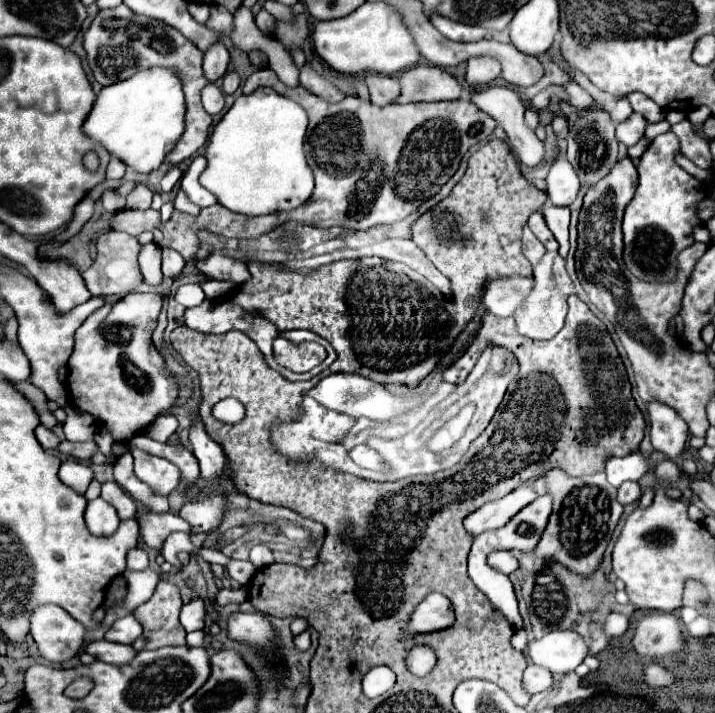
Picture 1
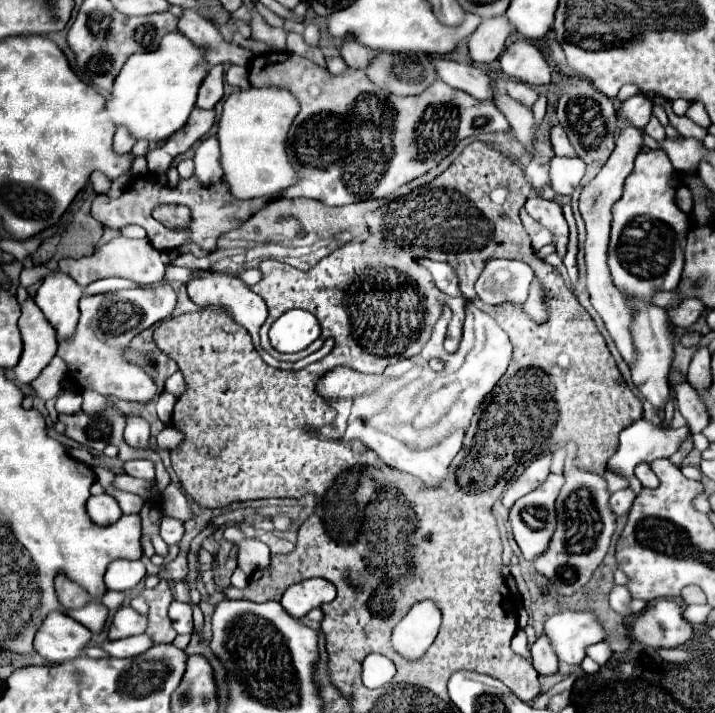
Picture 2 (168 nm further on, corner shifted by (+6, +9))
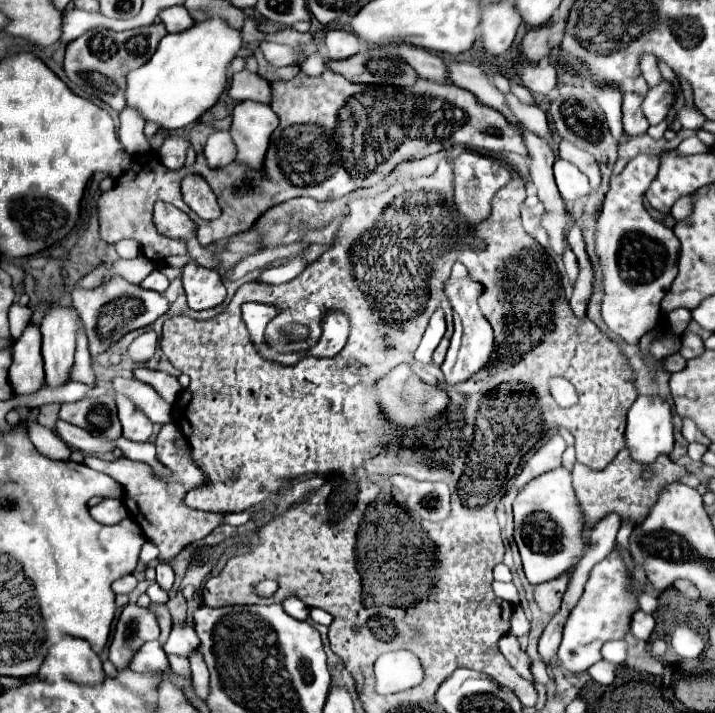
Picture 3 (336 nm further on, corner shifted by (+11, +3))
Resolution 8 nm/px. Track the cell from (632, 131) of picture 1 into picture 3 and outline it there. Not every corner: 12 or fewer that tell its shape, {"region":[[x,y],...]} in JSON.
{"region":[[663,80],[653,86],[643,112],[649,124],[667,118],[677,90]]}

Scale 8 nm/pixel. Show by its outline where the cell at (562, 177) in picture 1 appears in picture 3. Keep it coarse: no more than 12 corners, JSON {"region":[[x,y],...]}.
{"region":[[557,158],[557,188],[567,202],[591,192],[589,178],[575,164]]}

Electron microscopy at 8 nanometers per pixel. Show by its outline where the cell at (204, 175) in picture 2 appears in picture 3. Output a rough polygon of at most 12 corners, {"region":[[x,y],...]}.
{"region":[[213,132],[203,154],[211,168],[235,160],[229,132]]}

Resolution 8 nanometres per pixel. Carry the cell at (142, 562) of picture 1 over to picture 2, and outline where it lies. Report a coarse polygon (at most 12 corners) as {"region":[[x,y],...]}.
{"region":[[114,560],[108,590],[124,592],[146,576],[140,560]]}

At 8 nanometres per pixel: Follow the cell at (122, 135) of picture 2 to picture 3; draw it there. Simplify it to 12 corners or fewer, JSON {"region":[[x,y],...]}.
{"region":[[131,106],[121,112],[119,142],[135,156],[151,150],[145,118]]}

